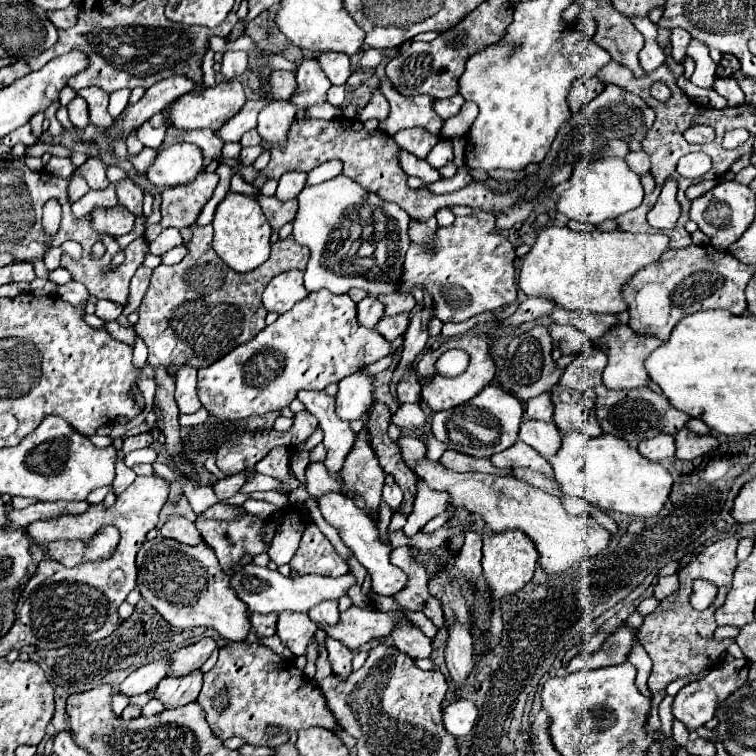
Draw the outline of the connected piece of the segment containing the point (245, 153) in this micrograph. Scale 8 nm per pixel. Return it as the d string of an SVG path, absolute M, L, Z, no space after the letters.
M253 146L253 148L243 148L241 150L241 164L243 166L251 166L255 162L255 158L263 152L261 146Z

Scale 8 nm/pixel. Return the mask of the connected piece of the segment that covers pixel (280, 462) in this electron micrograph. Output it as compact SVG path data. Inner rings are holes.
M273 448L263 460L259 460L255 464L255 472L283 480L285 482L283 490L291 492L291 490L295 490L299 486L299 482L295 478L289 478L287 464L289 464L289 450L287 448Z

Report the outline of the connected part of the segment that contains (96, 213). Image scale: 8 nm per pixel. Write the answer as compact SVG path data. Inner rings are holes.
M117 204L111 208L93 208L89 212L91 218L91 226L99 232L99 234L107 234L107 236L121 236L121 234L129 234L135 228L135 216L127 212L125 206Z

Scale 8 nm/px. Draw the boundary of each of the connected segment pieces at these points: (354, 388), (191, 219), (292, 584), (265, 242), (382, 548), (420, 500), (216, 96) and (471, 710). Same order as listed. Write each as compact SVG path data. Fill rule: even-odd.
M357 372L339 382L337 392L337 416L341 420L359 420L373 402L373 378Z
M201 172L193 184L167 188L161 192L161 222L163 226L189 228L197 222L203 206L217 186L217 174Z
M243 566L239 572L233 574L231 586L235 588L237 596L247 604L251 612L269 614L269 612L309 612L313 606L321 604L323 600L339 600L349 592L351 586L355 586L355 576L351 572L343 576L319 576L319 574L305 574L297 578L285 578L277 570L261 568L261 566Z
M229 192L225 200L217 206L215 218L213 218L213 248L219 252L221 260L237 270L237 272L249 272L261 266L271 252L269 238L271 238L271 226L265 220L265 214L261 212L261 206L255 198L245 196L245 194L235 194Z
M327 492L327 494L319 496L319 498L315 498L315 502L317 502L317 506L319 506L319 510L321 510L323 518L325 518L325 522L331 524L339 532L341 540L353 550L355 558L361 564L365 564L365 568L369 570L369 574L373 578L373 592L375 594L383 594L383 596L391 596L391 594L399 592L405 586L407 578L401 572L401 568L397 568L397 566L391 564L391 560L389 560L391 548L389 548L389 544L381 542L379 532L377 532L377 524L369 518L369 514L363 512L361 508L357 508L355 502L353 502L353 498L343 496L339 492Z
M417 478L417 492L413 510L407 516L407 524L403 528L403 534L407 538L413 538L431 518L445 512L449 506L449 494L441 490L433 490L423 478Z
M227 80L215 88L205 88L201 96L183 94L177 98L177 102L169 106L171 124L181 130L209 128L217 132L243 108L243 104L243 84L237 80Z
M457 700L443 710L443 724L451 736L465 736L477 720L477 710L471 700Z

